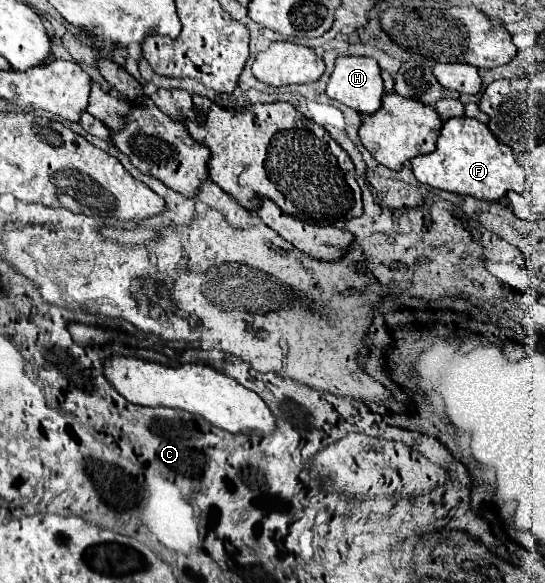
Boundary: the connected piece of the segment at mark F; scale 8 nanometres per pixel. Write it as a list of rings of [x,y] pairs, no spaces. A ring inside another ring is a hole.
[[[450,118],[444,122],[436,150],[410,160],[418,182],[454,194],[476,196],[478,200],[500,200],[507,192],[524,192],[524,168],[516,164],[512,148],[498,142],[486,124],[474,118]]]

